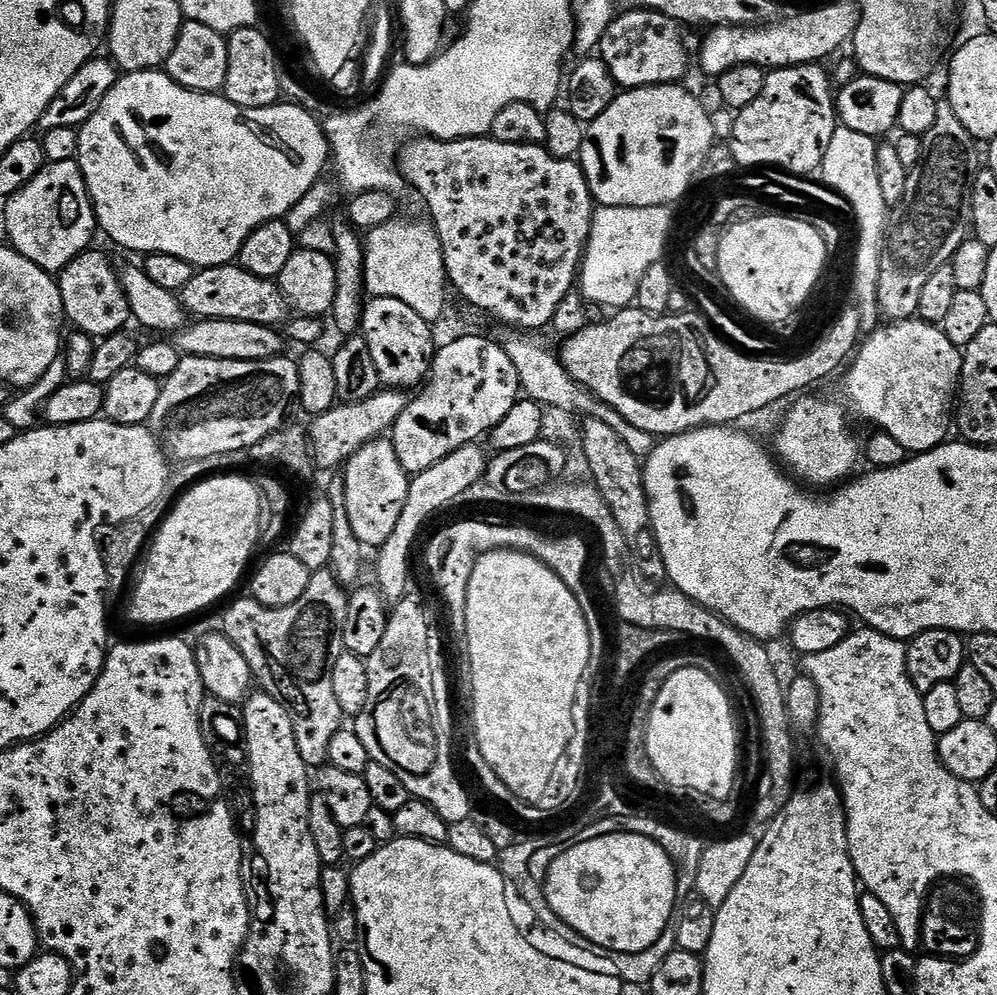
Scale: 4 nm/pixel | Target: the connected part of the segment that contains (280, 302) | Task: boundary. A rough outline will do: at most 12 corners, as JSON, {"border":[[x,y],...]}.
{"border":[[235,263],[193,271],[178,295],[202,320],[280,326],[279,283]]}

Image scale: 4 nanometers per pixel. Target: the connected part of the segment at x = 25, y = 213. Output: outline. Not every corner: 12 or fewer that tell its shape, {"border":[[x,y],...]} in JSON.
{"border":[[76,160],[7,197],[7,243],[58,274],[89,251],[96,212]]}

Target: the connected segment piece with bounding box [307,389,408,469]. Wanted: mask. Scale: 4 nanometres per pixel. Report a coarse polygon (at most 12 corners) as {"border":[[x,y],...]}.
{"border":[[399,389],[337,403],[307,429],[317,469],[336,468],[391,431]]}

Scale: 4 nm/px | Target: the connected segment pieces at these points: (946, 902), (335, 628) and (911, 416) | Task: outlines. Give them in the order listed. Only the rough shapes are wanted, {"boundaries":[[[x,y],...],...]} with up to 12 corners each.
{"boundaries":[[[959,877],[920,896],[916,964],[964,966],[980,949],[980,901]],[[316,570],[298,602],[224,612],[255,683],[290,714],[309,770],[342,728],[332,671],[346,588]],[[885,323],[844,388],[906,450],[949,439],[964,353]]]}

